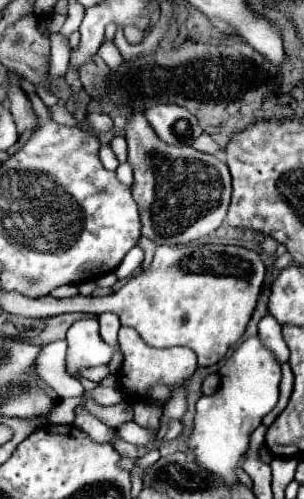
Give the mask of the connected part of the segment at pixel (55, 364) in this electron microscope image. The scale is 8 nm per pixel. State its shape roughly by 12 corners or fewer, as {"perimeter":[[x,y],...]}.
{"perimeter":[[67,342],[43,346],[35,370],[59,394],[81,396],[79,380],[65,372]]}

